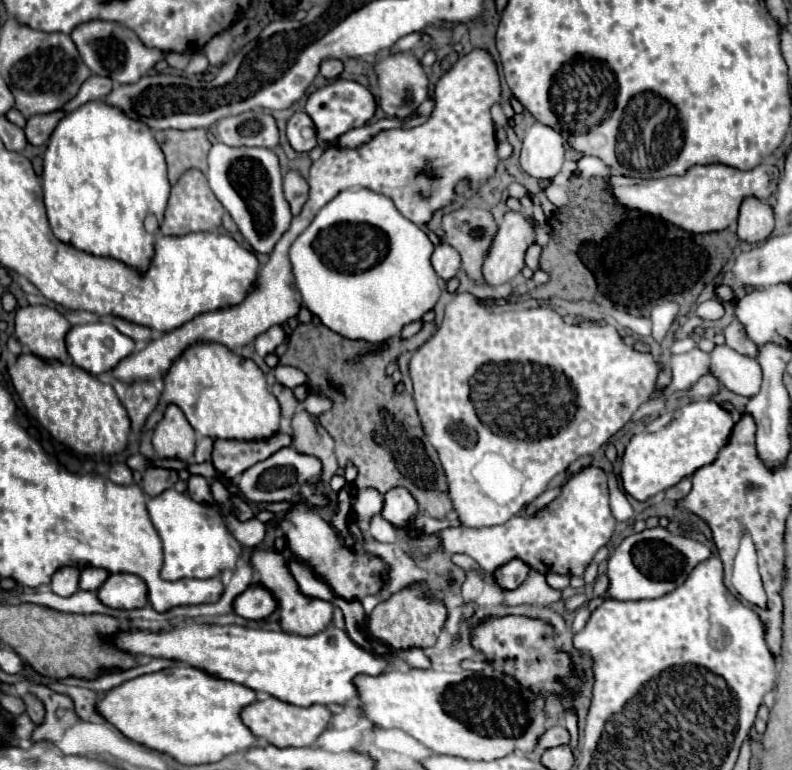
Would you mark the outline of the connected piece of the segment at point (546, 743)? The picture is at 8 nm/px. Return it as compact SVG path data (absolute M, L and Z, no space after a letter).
M555 725L555 727L549 727L545 731L545 735L541 735L541 739L537 741L537 749L539 751L545 751L549 747L557 747L557 745L567 745L569 743L569 733L565 727L561 725Z

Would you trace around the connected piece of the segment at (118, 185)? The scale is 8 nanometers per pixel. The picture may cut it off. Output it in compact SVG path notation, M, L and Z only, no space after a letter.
M105 101L85 103L73 113L67 113L49 137L43 155L43 197L49 225L59 241L91 255L119 259L129 267L143 271L153 257L155 241L155 235L145 231L143 219L147 213L155 213L157 221L161 221L169 199L165 155L145 123L121 115L117 107L109 107Z

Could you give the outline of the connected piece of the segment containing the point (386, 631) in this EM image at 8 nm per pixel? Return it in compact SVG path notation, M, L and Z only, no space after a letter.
M407 587L395 595L391 595L387 601L379 603L371 615L367 617L367 633L371 639L381 641L385 645L389 645L391 649L399 651L399 649L427 649L431 645L435 645L441 627L445 623L447 617L447 609L439 603L439 601L429 601L429 599L421 599L417 597L419 589L415 587Z

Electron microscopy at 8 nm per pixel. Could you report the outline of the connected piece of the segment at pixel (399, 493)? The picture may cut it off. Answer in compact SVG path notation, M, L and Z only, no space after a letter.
M405 487L391 489L384 496L381 515L395 529L403 529L403 527L407 527L419 515L417 499L413 499L413 495L409 491L405 491Z

